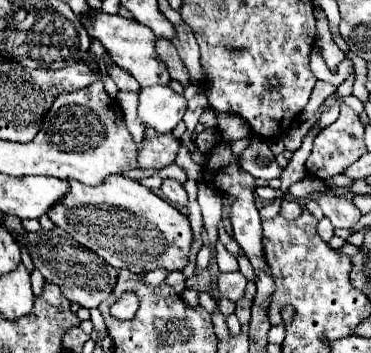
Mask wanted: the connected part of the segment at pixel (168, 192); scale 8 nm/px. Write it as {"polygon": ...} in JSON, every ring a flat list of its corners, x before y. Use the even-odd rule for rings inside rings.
{"polygon":[[165,179,160,189,162,189,164,197,166,197,172,205,186,207,186,191,184,191,183,184,175,179]]}

